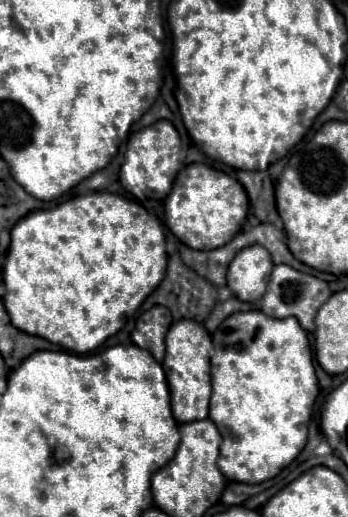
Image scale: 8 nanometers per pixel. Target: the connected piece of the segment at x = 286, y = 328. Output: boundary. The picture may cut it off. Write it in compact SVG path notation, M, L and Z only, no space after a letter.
M262 311L234 313L222 321L220 329L212 335L212 397L210 419L216 423L222 435L220 445L220 471L230 481L262 483L276 477L292 459L304 449L308 423L314 401L320 388L312 365L312 351L306 331L294 317L272 319Z

